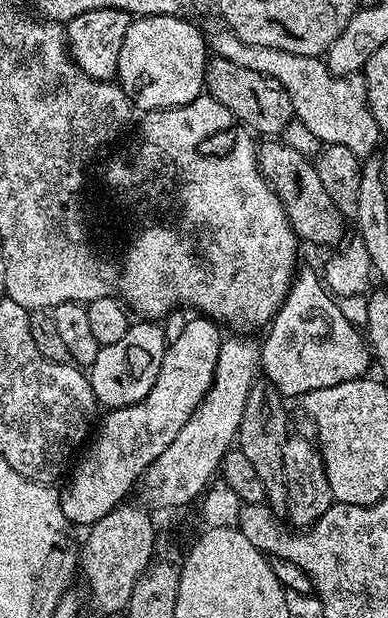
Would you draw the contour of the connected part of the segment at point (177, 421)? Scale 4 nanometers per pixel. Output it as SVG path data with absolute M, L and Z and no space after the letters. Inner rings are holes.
M207 317L192 318L196 319L190 320L173 339L171 336L170 342L165 346L162 369L158 369L158 377L154 381L150 393L146 393L146 397L142 397L142 401L138 401L134 405L111 408L105 414L108 416L105 417L104 424L100 427L100 436L96 440L93 438L91 440L92 448L90 448L90 443L87 450L79 456L80 464L78 464L78 459L75 464L76 472L74 472L75 467L71 472L71 475L73 474L72 484L69 485L68 491L66 489L60 491L62 513L67 517L69 524L87 529L102 517L106 517L106 513L110 513L125 502L131 496L128 494L134 491L139 484L144 470L158 457L162 457L162 453L166 453L166 445L170 445L170 441L174 441L174 437L178 437L178 433L184 428L186 421L190 421L190 417L208 396L208 391L212 388L212 378L216 376L216 362L222 342L221 328Z

